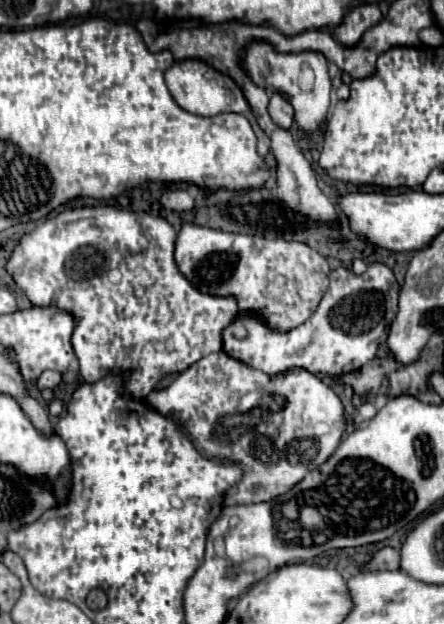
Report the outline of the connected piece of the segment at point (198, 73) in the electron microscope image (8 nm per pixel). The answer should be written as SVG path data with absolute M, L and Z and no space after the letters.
M180 60L180 62L174 62L174 66L166 72L166 84L168 84L168 90L172 94L172 98L176 100L176 104L190 112L190 114L196 114L196 116L204 116L204 118L212 118L212 116L218 116L218 114L226 114L226 112L236 112L236 114L242 114L254 128L256 132L256 138L258 138L258 152L262 156L268 154L270 150L270 138L260 130L242 90L236 86L236 82L214 70L212 66L208 66L206 62L202 60Z

